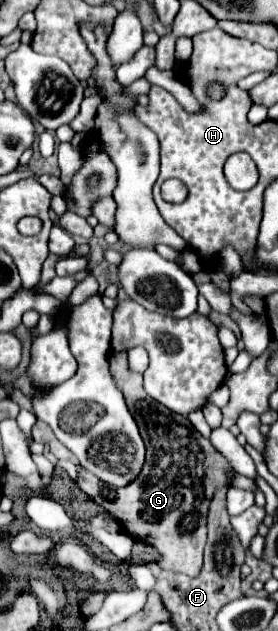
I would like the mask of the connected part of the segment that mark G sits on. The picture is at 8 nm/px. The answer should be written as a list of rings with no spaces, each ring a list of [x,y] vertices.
[[[113,353],[109,367],[133,419],[139,425],[143,441],[147,443],[147,461],[143,475],[123,489],[109,487],[95,479],[95,475],[89,475],[89,471],[81,471],[77,485],[113,519],[117,519],[133,539],[153,545],[163,555],[161,569],[197,577],[203,567],[203,547],[207,539],[207,499],[211,499],[211,491],[215,491],[219,483],[229,485],[225,471],[231,469],[231,465],[187,417],[167,411],[167,407],[145,393],[141,385],[143,377],[127,369],[127,353]]]

